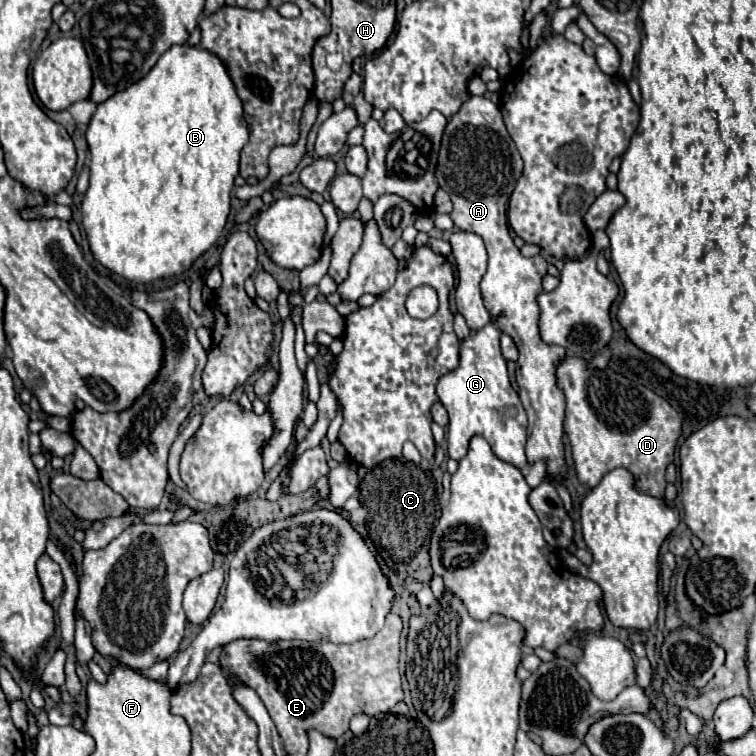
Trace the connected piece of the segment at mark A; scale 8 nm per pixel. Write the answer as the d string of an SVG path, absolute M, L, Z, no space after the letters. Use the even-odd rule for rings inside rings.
M470 96L462 104L460 112L456 112L456 116L452 116L448 120L448 126L446 126L444 136L442 136L438 166L436 166L436 180L438 180L438 186L444 192L448 192L450 200L454 202L454 210L450 214L454 226L460 230L478 234L488 248L488 272L484 274L482 284L480 284L482 300L484 300L486 310L496 320L496 326L500 328L500 332L508 334L520 350L520 356L516 360L516 382L518 382L518 394L522 392L520 400L522 400L524 410L528 414L528 426L526 426L528 462L532 464L536 460L546 460L548 476L564 476L566 464L564 464L564 444L562 444L564 428L562 428L562 424L564 424L566 404L564 404L564 392L558 388L558 380L556 380L556 364L566 356L566 350L560 346L542 342L540 332L538 332L540 310L536 304L536 296L542 292L542 276L548 270L548 262L542 256L532 256L532 258L522 256L520 248L514 244L514 240L510 236L508 218L506 218L506 204L508 204L510 194L512 194L520 176L522 176L522 158L520 158L516 144L510 138L504 122L502 122L502 114L500 114L498 106L492 104L492 100L488 100L486 96Z

